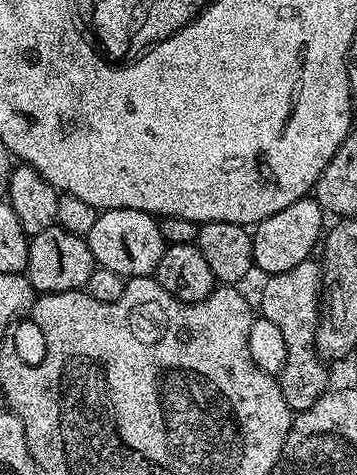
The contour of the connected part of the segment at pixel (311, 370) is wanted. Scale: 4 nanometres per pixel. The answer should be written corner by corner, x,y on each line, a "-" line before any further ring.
311,257
300,261
296,269
276,273
265,282
260,315
281,330
287,350
287,360
284,361
282,371
276,375
280,393
284,393
284,401
288,401
291,412
307,411
327,391
329,383
326,382
330,379
326,372
327,364
316,349
316,329
322,297
322,264
317,258

